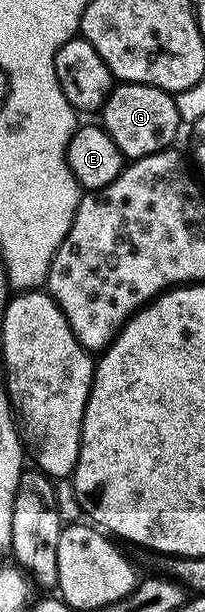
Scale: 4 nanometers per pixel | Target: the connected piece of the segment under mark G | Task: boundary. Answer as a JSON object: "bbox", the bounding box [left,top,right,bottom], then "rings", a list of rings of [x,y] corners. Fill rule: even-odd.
{"bbox":[99,83,181,159],"rings":[[[117,83],[99,110],[99,121],[121,154],[127,159],[136,159],[168,149],[176,142],[173,140],[181,129],[180,112],[178,98],[159,87]]]}

